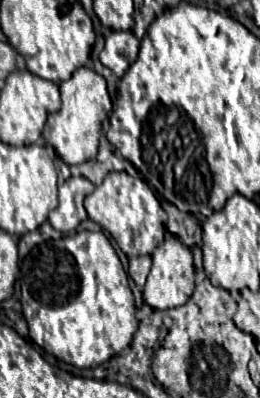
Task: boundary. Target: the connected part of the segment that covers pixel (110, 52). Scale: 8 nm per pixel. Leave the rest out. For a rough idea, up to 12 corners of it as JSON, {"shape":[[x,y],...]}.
{"shape":[[132,30],[110,32],[100,62],[122,76],[138,58]]}

